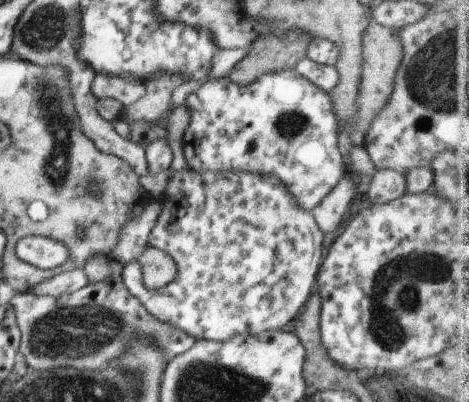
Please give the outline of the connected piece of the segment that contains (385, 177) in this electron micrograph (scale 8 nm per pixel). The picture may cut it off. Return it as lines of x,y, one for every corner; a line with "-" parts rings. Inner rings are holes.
396,169
377,170
368,188
368,198
373,205
386,204
406,194
406,176

